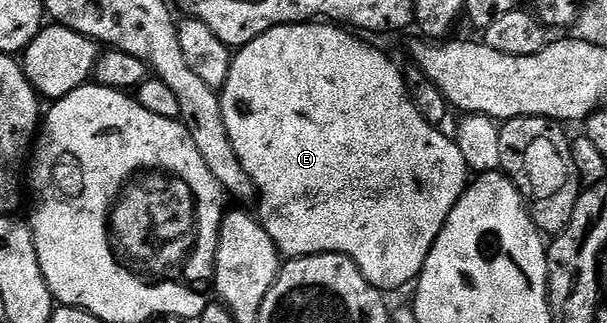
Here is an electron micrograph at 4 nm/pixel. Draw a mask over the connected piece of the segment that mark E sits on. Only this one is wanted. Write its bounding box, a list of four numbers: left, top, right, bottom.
[220,23,468,291]

